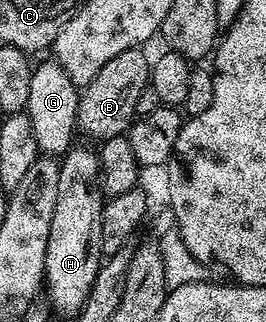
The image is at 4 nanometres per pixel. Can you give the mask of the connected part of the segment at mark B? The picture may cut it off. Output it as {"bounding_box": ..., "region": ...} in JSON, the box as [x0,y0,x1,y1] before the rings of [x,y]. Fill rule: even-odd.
{"bounding_box":[78,48,151,143],"region":[[[141,48],[120,51],[116,59],[100,67],[96,79],[81,90],[78,99],[78,129],[94,143],[123,136],[136,120],[136,103],[140,103],[140,91],[150,83],[151,58],[142,54]]]}

